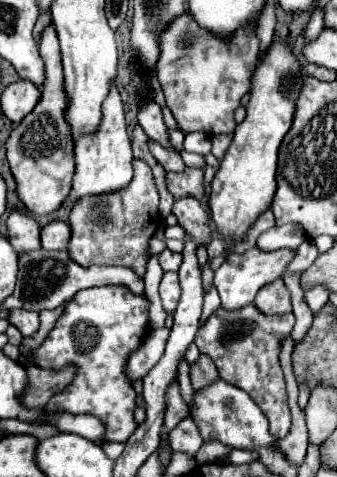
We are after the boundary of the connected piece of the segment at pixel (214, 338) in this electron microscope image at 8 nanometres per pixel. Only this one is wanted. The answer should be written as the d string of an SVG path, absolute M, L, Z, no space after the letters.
M254 304L228 312L218 308L196 334L196 346L202 354L208 354L216 364L220 378L248 392L260 410L270 420L270 432L276 438L284 438L290 432L292 420L286 402L286 382L278 362L280 342L292 332L294 314L288 316L264 316Z

